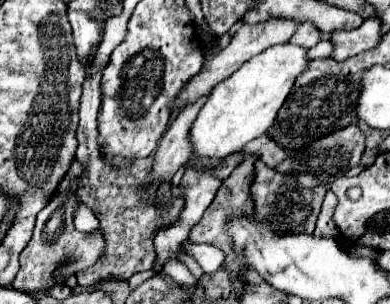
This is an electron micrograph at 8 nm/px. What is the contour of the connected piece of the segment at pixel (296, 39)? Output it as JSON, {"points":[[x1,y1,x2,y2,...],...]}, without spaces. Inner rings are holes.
{"points":[[300,24,294,32,294,36,290,38,290,44,298,44,304,48,312,48,318,42,320,42,320,32,316,28,312,28,312,24]]}

